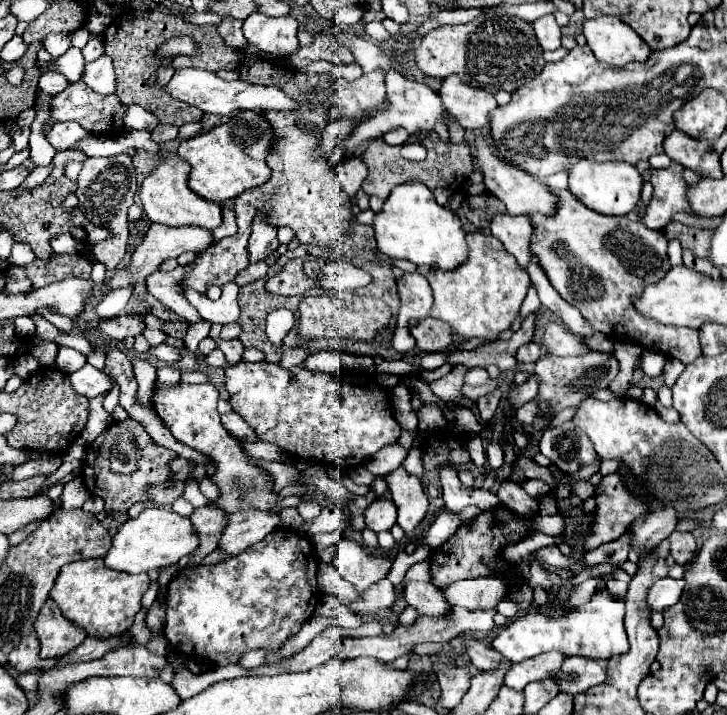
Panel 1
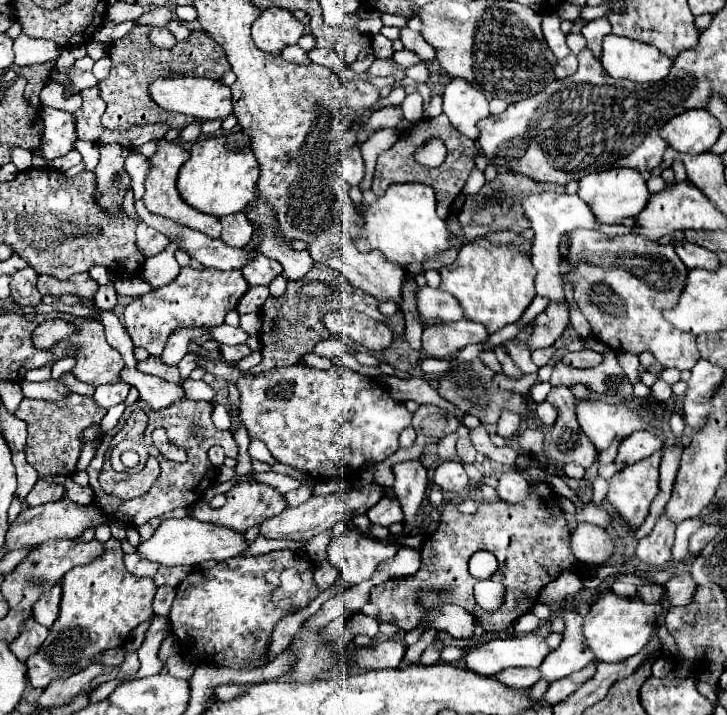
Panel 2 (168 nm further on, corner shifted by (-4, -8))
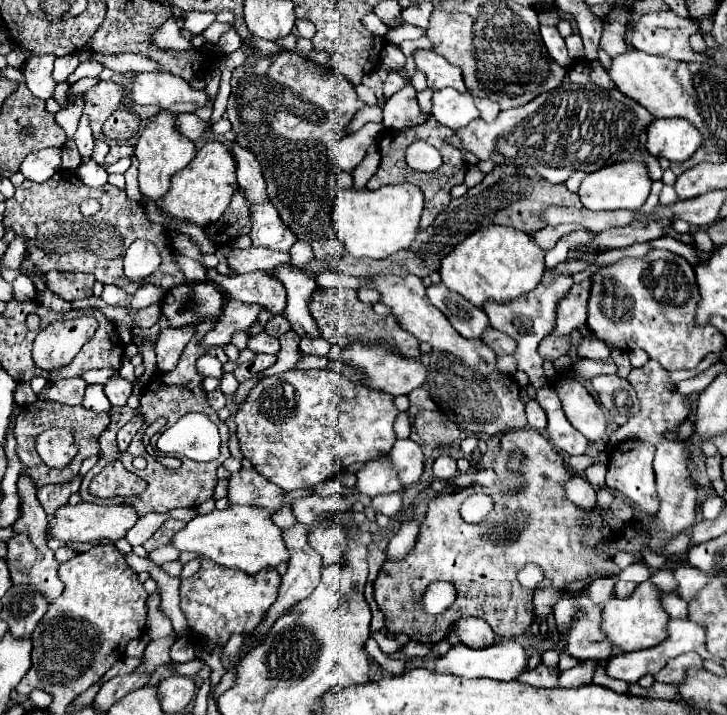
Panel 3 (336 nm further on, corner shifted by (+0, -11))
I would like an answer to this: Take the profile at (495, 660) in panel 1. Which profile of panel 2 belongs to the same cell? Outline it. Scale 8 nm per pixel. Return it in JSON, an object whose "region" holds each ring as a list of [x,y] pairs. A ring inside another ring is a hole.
{"region":[[[507,668],[495,674],[495,678],[507,688],[529,688],[537,682],[537,668]]]}

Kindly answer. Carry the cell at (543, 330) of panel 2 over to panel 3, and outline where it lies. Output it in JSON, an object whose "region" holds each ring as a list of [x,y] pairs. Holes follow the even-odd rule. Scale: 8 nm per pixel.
{"region":[[[591,279],[571,287],[569,297],[563,299],[557,307],[557,335],[569,335],[573,329],[579,329],[587,321],[587,301],[591,291]]]}

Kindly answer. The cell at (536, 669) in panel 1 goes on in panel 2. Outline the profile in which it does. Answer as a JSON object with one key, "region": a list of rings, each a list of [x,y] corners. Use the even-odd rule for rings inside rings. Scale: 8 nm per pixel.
{"region":[[[567,610],[563,614],[565,620],[565,636],[557,650],[553,650],[539,666],[541,680],[553,684],[557,680],[567,678],[569,674],[585,668],[593,662],[593,654],[581,644],[581,616],[575,610]]]}

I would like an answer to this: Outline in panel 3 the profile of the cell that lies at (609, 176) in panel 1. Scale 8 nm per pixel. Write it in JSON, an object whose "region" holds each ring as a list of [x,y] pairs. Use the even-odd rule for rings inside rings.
{"region":[[[629,159],[623,163],[603,167],[595,173],[589,173],[579,187],[579,197],[581,203],[593,211],[615,211],[615,209],[635,211],[647,201],[649,191],[651,191],[651,177],[645,163],[639,159]]]}

